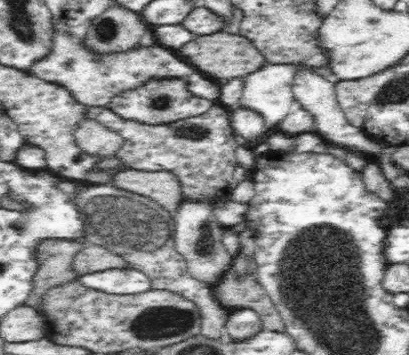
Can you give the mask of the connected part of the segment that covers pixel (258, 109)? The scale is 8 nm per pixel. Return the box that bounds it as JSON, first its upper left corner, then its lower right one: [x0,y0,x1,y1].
[228,63,320,131]

